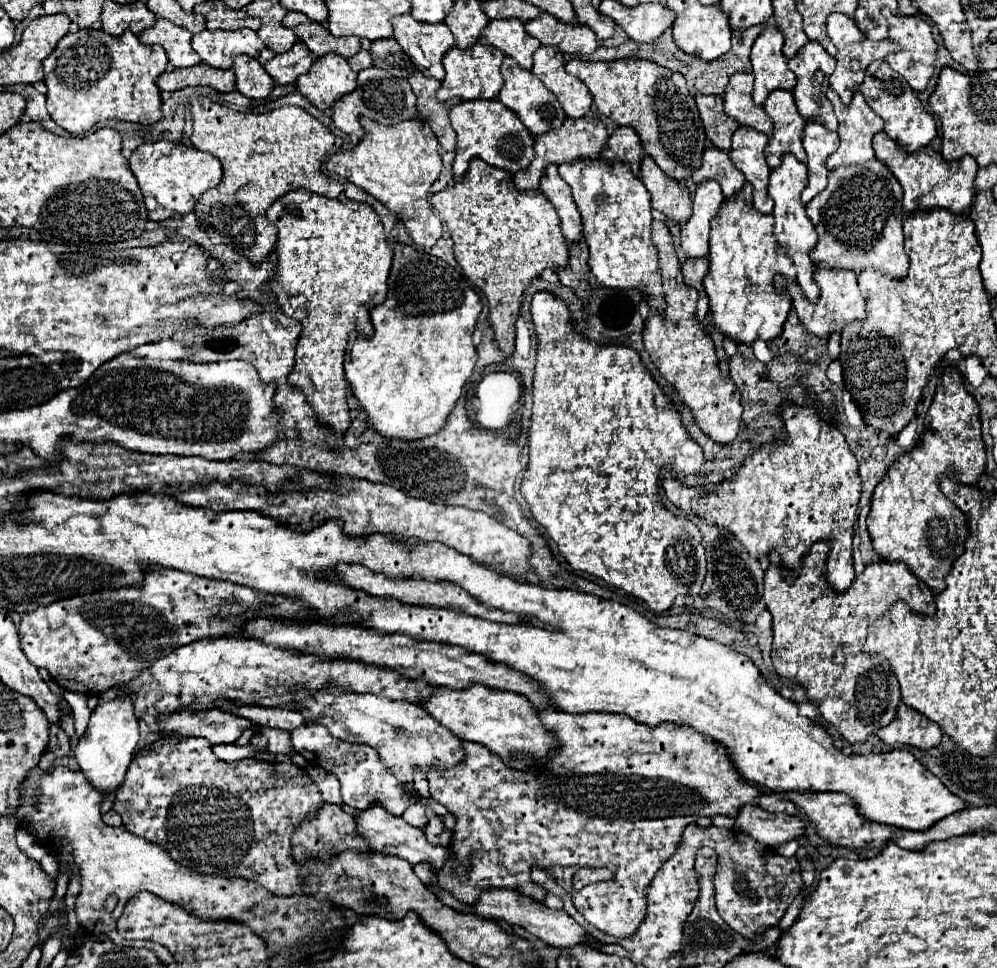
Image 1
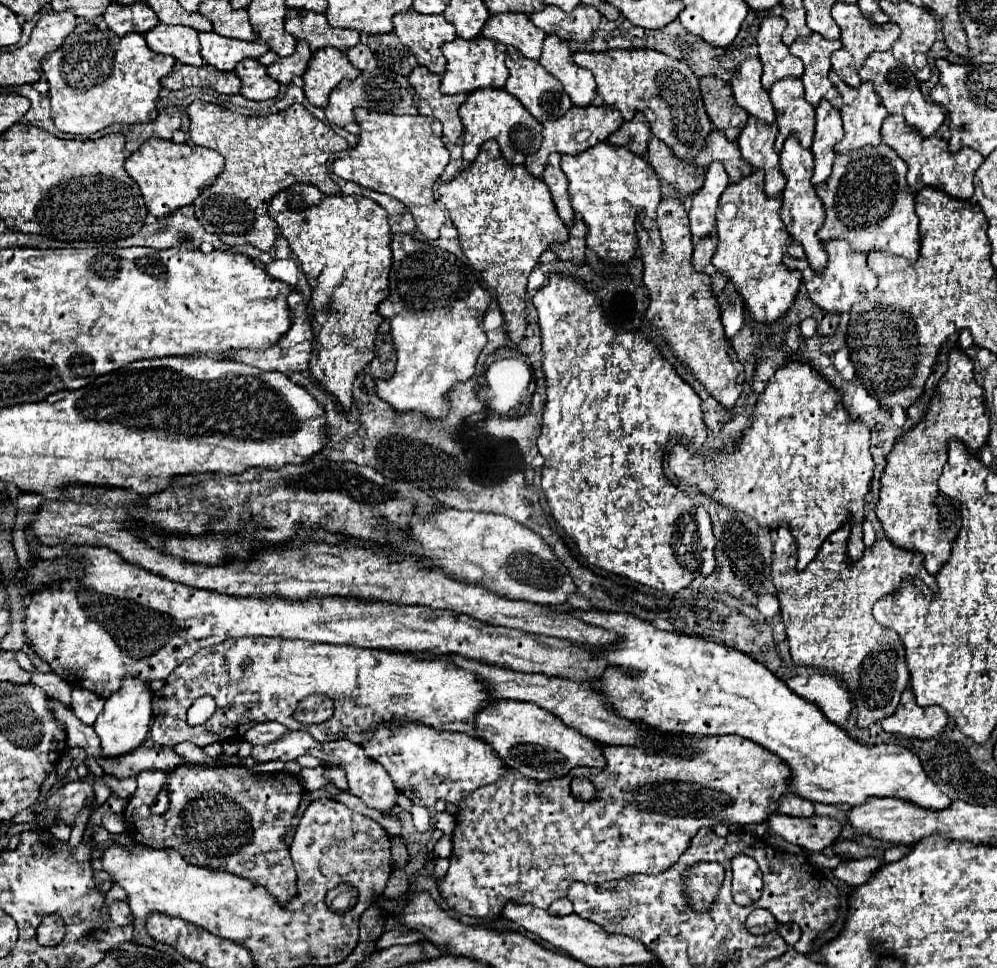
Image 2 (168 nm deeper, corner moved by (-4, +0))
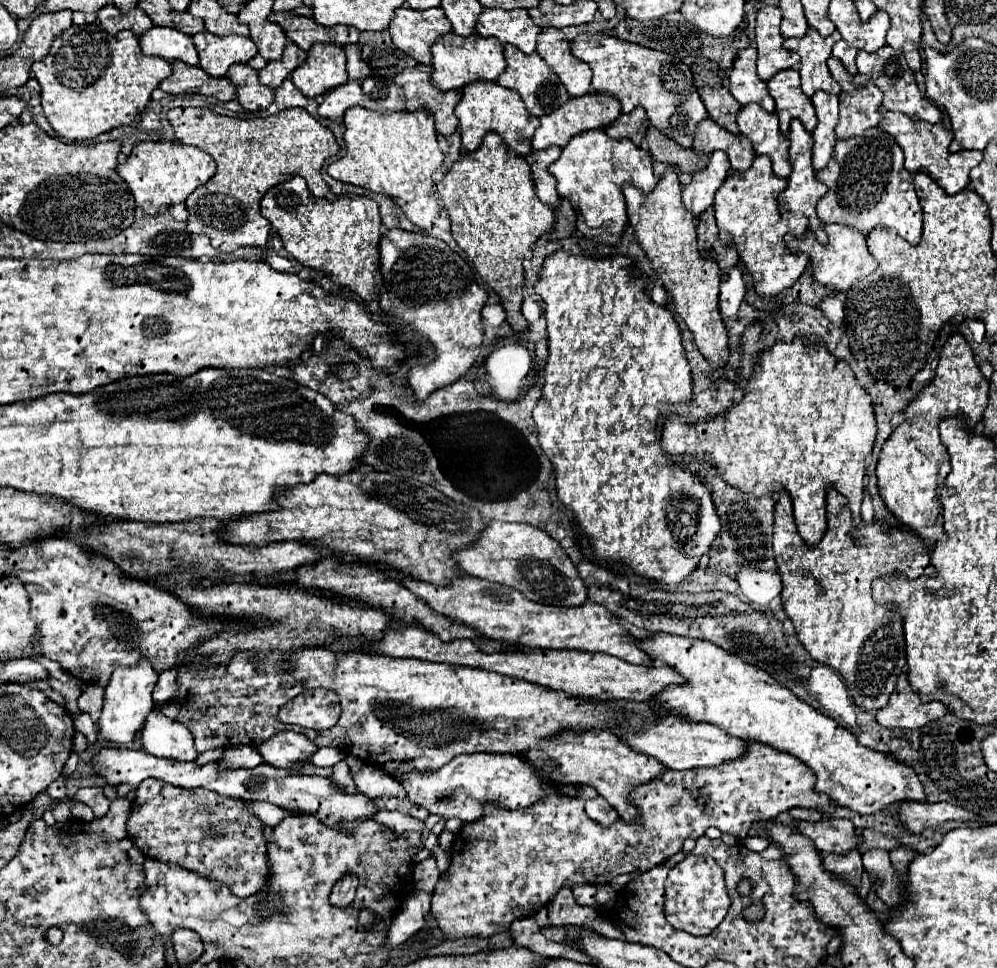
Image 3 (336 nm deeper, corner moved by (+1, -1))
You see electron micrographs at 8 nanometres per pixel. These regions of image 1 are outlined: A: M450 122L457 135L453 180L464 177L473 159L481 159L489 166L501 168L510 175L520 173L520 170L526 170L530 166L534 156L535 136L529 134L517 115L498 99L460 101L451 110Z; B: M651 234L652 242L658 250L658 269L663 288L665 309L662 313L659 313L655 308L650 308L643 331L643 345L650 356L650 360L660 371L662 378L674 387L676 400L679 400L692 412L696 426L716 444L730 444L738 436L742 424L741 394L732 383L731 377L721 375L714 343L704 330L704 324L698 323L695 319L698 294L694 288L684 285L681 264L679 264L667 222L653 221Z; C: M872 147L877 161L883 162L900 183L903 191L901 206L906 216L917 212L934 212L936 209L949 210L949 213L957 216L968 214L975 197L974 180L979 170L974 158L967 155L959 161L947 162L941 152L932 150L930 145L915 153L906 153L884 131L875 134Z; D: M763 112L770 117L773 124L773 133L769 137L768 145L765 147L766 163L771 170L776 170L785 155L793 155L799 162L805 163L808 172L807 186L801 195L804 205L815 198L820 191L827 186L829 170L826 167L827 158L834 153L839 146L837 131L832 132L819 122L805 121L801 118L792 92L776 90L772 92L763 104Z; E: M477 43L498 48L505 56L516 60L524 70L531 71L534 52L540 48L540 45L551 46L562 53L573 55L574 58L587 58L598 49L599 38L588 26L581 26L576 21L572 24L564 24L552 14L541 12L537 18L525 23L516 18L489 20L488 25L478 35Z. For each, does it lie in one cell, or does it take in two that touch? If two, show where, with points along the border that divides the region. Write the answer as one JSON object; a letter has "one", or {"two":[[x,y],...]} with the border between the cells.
{"A":"one","B":"one","C":"one","D":{"two":[[807,121],[801,138],[801,144],[806,155],[805,163]]},"E":{"two":[[524,23],[523,28],[541,44]]}}

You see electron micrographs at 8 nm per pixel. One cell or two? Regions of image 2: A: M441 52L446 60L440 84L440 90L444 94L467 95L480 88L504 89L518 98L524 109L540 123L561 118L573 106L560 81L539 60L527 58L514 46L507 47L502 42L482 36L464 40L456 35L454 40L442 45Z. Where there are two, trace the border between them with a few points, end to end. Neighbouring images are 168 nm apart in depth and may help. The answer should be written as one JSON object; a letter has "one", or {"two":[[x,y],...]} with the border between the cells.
{"A":{"two":[[507,47],[504,65],[508,74],[503,88]]}}

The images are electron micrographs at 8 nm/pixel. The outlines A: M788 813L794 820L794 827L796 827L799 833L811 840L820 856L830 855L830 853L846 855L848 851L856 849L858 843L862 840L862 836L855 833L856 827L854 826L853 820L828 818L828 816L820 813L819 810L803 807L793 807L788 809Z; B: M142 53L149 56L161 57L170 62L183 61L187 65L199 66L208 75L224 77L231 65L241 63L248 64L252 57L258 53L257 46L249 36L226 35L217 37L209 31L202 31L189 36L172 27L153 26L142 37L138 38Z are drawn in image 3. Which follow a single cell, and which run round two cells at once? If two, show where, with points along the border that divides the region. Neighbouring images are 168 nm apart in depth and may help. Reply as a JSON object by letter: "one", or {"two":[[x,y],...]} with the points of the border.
{"A":{"two":[[824,816],[816,821],[796,820],[794,822]]},"B":{"two":[[192,36],[191,41],[198,55],[198,65]]}}

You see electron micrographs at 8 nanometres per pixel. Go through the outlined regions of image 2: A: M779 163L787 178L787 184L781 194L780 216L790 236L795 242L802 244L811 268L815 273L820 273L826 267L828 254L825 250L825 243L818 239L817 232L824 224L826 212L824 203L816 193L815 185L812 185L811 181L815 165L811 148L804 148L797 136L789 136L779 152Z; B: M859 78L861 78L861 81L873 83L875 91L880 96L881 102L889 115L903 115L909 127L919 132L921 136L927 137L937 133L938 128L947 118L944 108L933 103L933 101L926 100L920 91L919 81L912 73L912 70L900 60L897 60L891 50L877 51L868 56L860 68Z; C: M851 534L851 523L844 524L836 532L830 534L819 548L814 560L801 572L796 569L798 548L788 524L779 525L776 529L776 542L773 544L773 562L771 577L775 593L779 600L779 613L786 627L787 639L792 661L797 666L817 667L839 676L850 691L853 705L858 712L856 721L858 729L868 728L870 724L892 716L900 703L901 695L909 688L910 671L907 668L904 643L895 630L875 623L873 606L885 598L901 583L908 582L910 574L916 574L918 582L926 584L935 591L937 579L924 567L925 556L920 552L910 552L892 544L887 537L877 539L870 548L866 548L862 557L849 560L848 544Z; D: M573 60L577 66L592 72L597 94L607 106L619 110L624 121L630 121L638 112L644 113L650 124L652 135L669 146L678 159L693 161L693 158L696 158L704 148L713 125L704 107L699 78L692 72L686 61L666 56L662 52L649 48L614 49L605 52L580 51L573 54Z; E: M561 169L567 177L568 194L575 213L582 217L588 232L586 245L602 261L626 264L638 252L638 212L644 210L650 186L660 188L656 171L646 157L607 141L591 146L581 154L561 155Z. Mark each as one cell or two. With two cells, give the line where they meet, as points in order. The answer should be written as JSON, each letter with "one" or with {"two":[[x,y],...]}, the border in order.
{"A":"one","B":"one","C":"one","D":"one","E":"one"}

